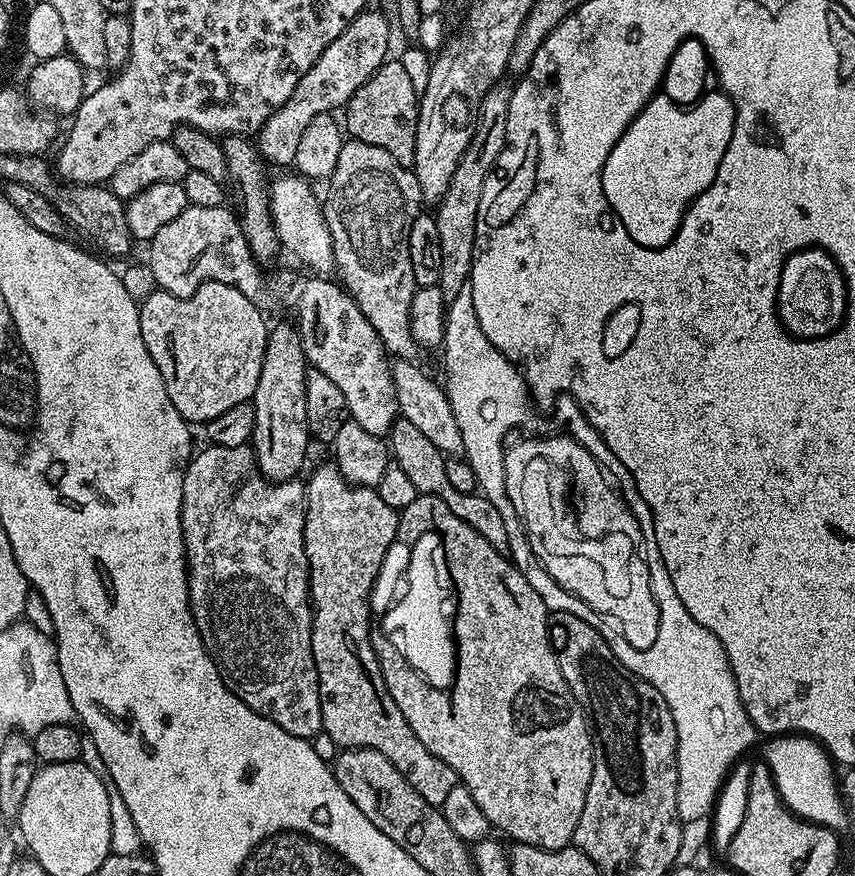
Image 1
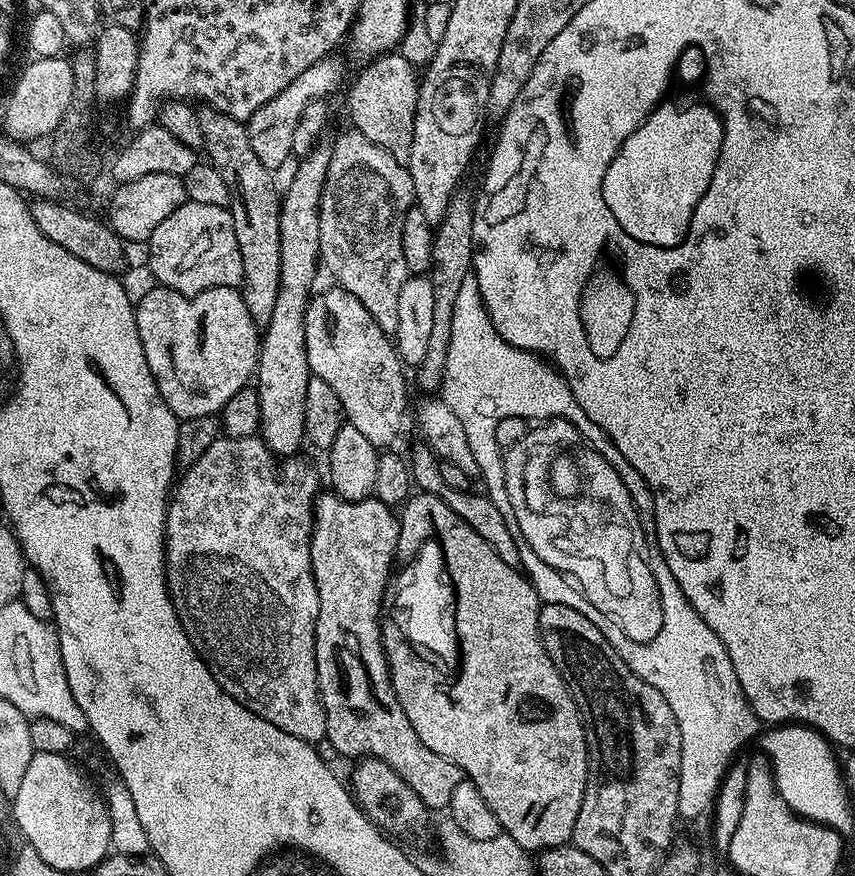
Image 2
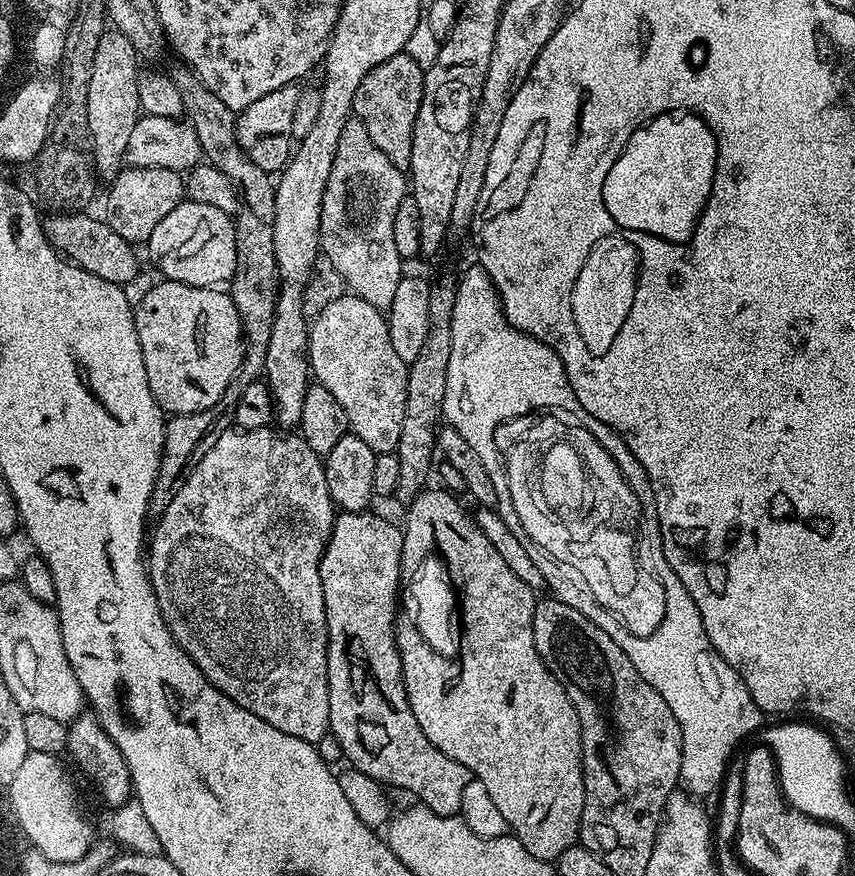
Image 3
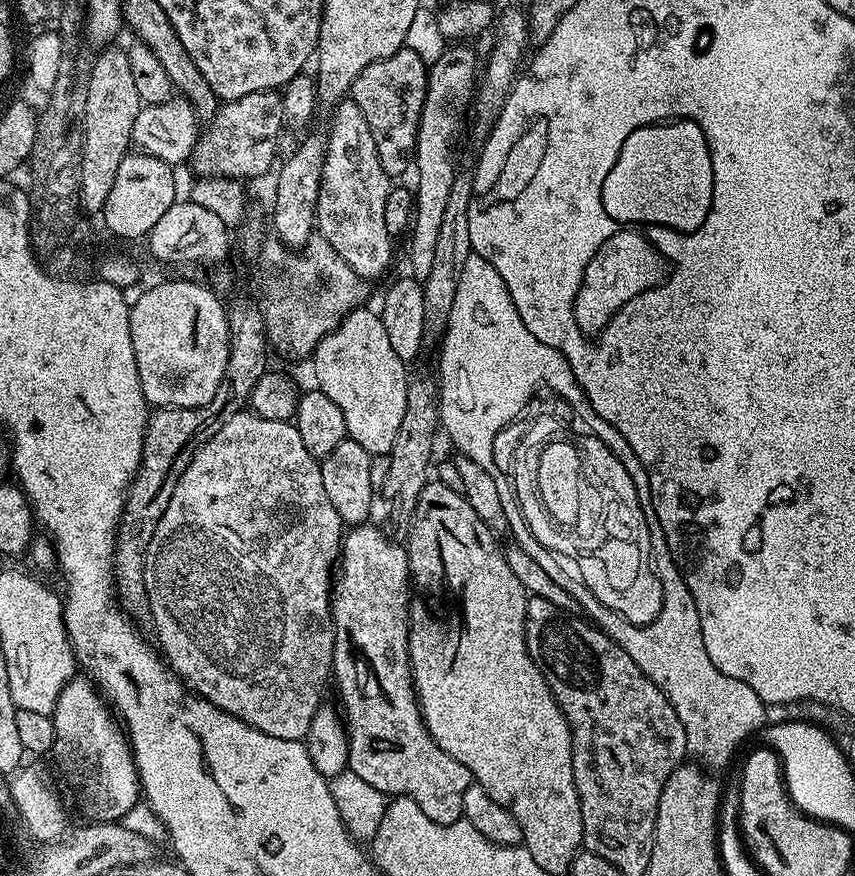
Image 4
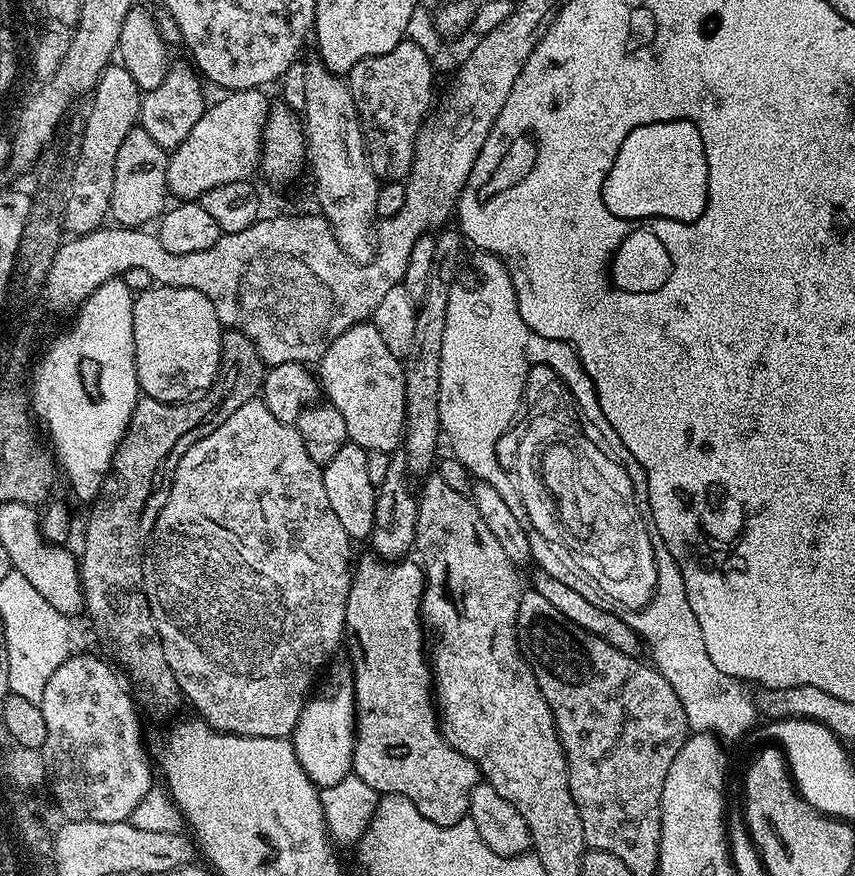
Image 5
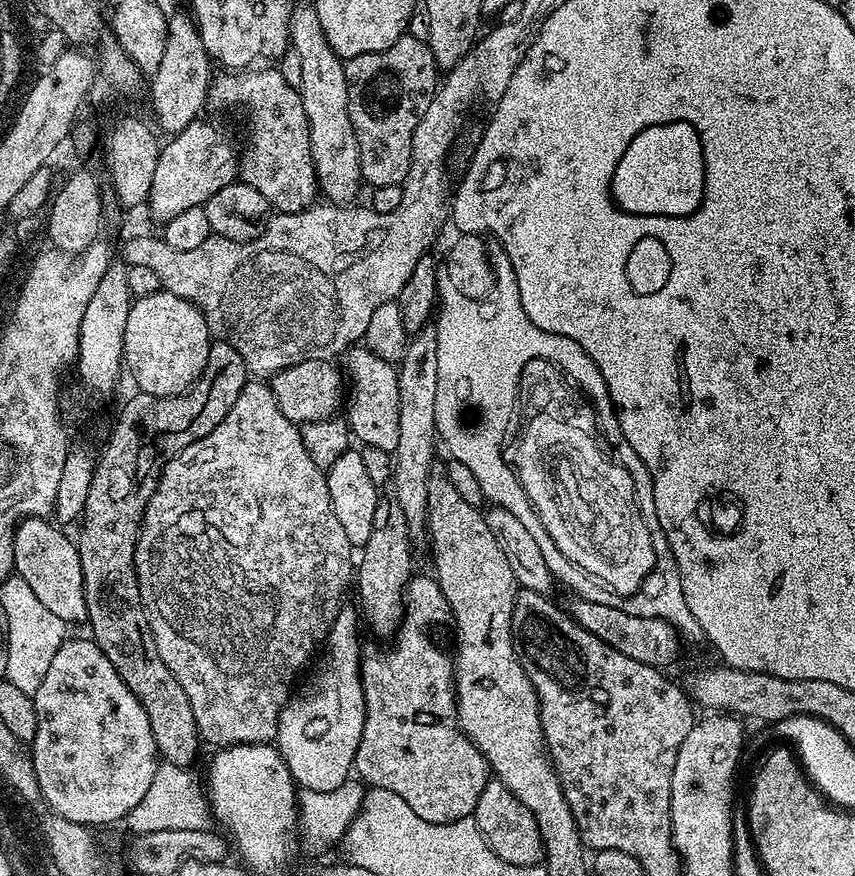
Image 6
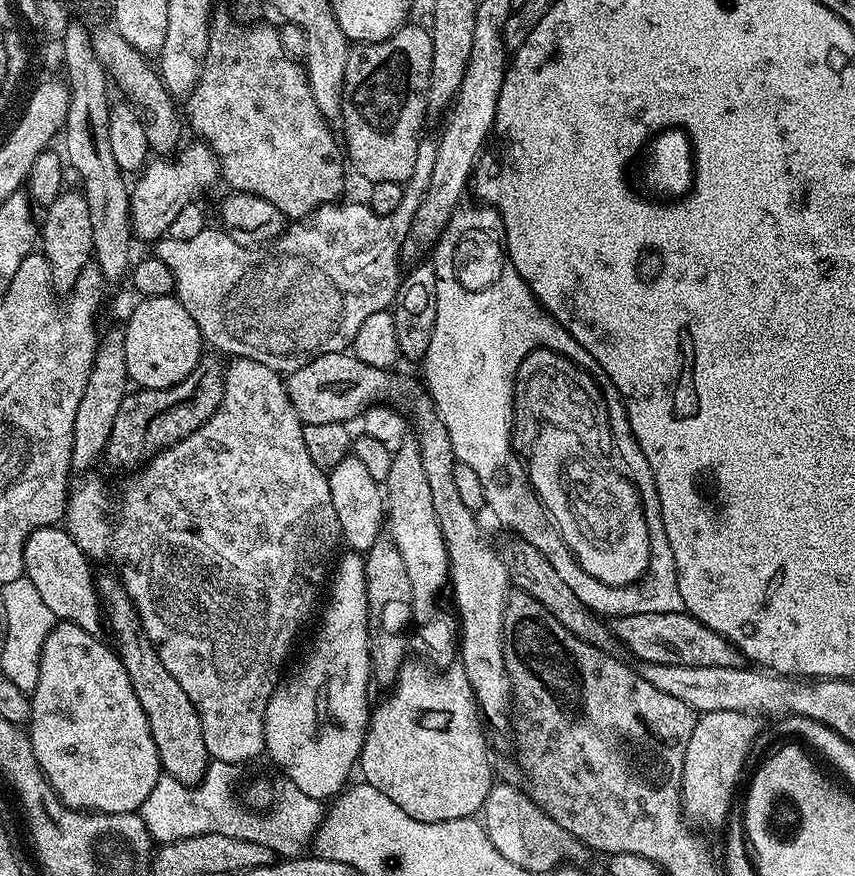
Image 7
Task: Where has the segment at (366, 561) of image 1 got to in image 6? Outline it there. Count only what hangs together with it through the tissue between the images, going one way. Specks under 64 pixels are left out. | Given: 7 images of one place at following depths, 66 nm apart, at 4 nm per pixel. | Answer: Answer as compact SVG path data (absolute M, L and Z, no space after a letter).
M413 575L406 591L406 611L403 624L391 641L392 648L385 652L363 653L360 661L360 681L364 687L364 725L362 742L358 742L354 772L365 785L390 790L431 824L452 824L456 820L469 819L477 806L485 799L484 787L490 780L486 758L477 750L476 744L460 729L456 716L456 686L454 683L454 660L451 655L436 649L428 637L431 620L448 620L450 609L448 597L440 589L435 575Z

